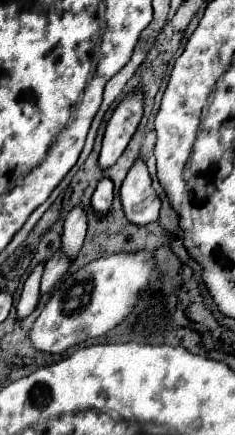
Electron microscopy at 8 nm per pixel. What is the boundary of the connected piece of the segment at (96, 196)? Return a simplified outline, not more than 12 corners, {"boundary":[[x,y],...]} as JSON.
{"boundary":[[105,177],[97,183],[91,207],[99,215],[111,209],[113,181]]}

